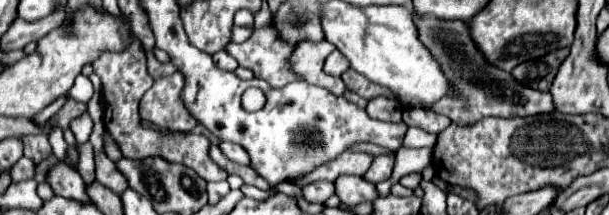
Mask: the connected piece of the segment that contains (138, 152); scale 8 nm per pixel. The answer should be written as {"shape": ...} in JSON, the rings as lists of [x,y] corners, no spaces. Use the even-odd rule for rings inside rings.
{"shape":[[[131,35],[131,43],[123,51],[103,51],[95,59],[95,63],[91,63],[91,67],[93,67],[95,73],[97,73],[97,67],[99,67],[99,77],[103,81],[105,129],[107,129],[109,137],[119,145],[125,159],[141,161],[141,159],[147,159],[147,157],[161,157],[169,163],[181,163],[181,165],[193,169],[205,181],[227,179],[227,171],[223,171],[209,157],[209,147],[211,147],[209,137],[195,135],[195,139],[187,139],[187,133],[179,133],[179,131],[159,133],[159,131],[145,127],[141,123],[137,101],[153,85],[153,77],[147,71],[147,57],[145,57],[145,51],[141,47],[141,41],[135,35]]]}

